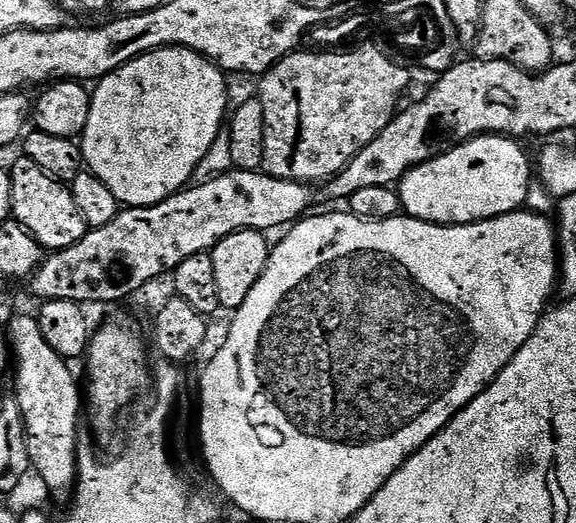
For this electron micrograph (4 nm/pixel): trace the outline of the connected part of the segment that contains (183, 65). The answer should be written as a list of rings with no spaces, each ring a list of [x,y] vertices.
[[[158,48],[155,52],[145,52],[143,56],[138,56],[132,62],[120,66],[115,72],[103,76],[101,80],[97,81],[96,87],[93,89],[90,97],[88,126],[83,130],[80,137],[85,167],[93,172],[96,178],[100,178],[100,182],[104,182],[104,186],[108,186],[108,190],[112,190],[112,194],[116,194],[119,205],[126,208],[147,208],[168,199],[176,192],[181,192],[193,181],[198,164],[208,154],[208,150],[212,149],[216,136],[224,128],[224,121],[228,116],[226,79],[223,69],[219,68],[213,60],[206,59],[190,48]]]

